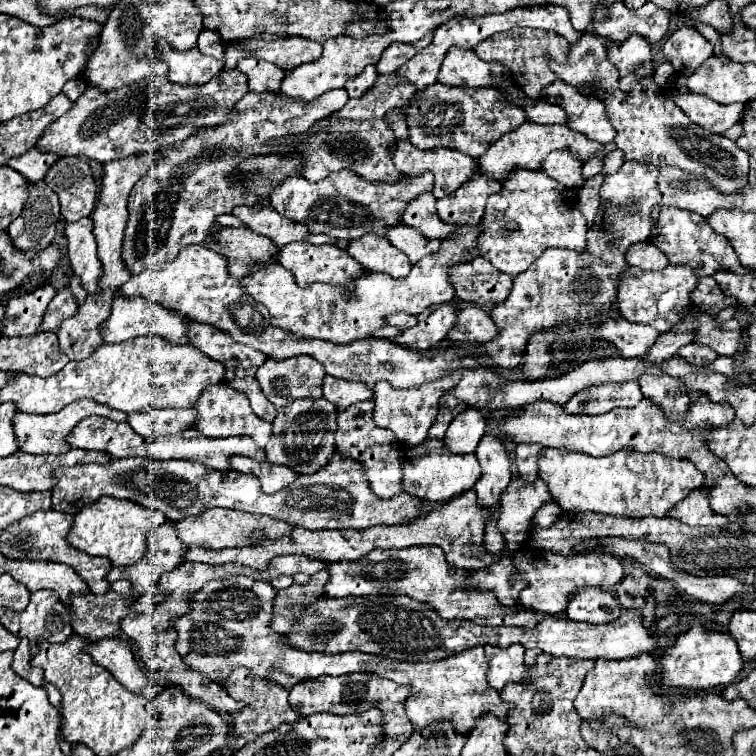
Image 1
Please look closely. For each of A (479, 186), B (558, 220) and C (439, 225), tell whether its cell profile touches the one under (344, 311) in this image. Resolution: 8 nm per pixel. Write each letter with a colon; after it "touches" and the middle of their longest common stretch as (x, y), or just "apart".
A: touches (470, 225)
B: touches (476, 240)
C: touches (452, 233)

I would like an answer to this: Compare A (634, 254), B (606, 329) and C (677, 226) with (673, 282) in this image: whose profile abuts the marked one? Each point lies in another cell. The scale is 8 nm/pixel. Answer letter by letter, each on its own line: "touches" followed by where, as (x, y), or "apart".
A: touches (646, 269)
B: touches (639, 323)
C: touches (686, 265)

